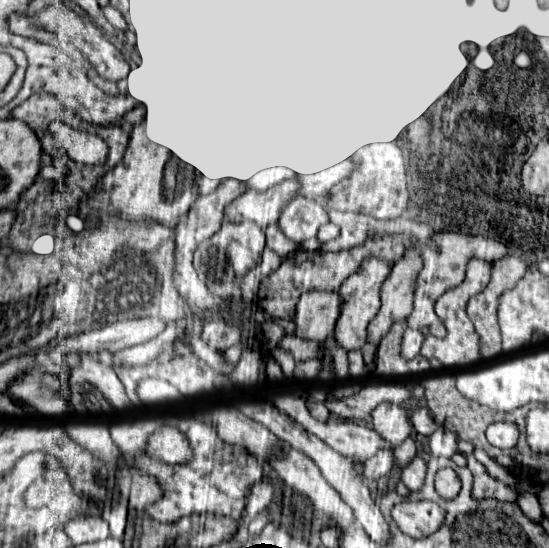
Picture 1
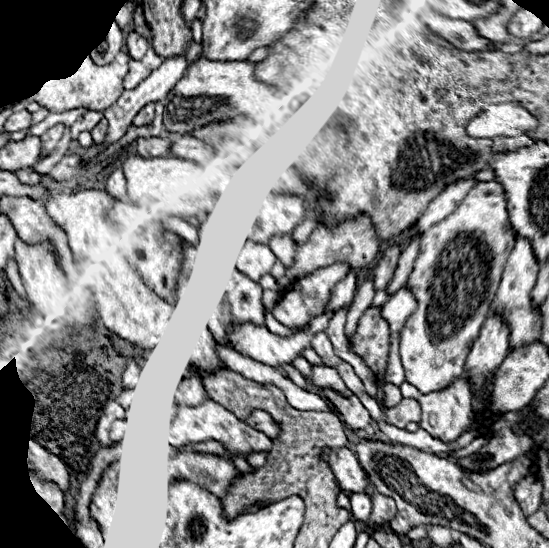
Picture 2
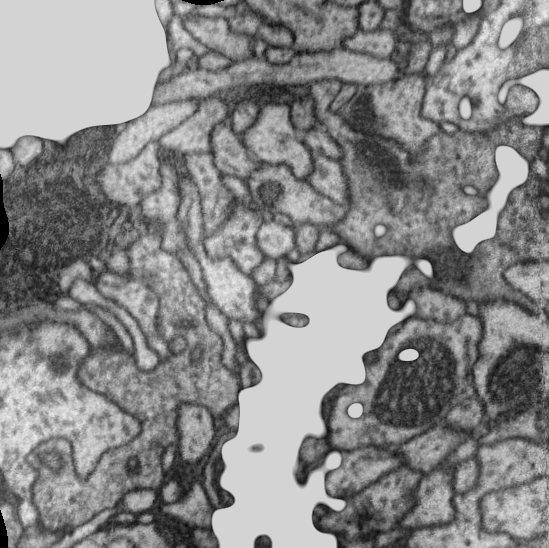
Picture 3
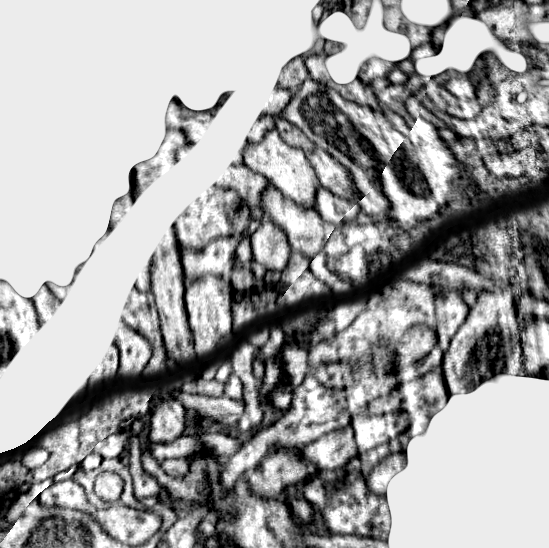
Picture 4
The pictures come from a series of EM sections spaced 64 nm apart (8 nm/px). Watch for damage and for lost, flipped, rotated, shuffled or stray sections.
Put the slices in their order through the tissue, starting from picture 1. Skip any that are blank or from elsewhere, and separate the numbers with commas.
1, 4, 2, 3

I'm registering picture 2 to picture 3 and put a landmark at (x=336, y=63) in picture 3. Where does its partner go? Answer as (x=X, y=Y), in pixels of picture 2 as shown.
(x=138, y=97)

